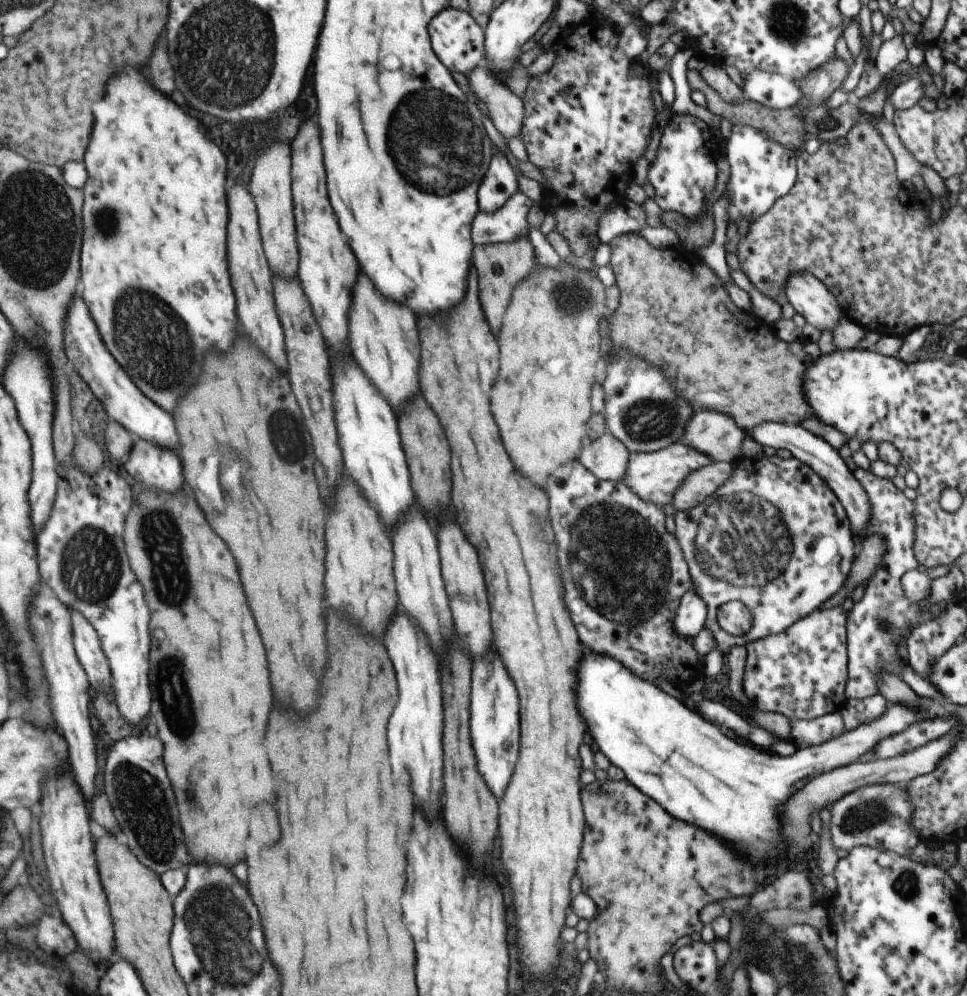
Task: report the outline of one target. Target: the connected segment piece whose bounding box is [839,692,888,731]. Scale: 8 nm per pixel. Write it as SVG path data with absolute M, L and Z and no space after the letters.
M879 692L864 699L849 699L845 708L839 711L844 731L853 730L881 716L887 705L888 702Z

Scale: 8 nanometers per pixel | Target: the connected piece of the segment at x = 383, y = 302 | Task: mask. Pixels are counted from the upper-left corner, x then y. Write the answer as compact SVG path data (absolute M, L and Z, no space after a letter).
M361 272L361 282L357 282L357 298L353 298L353 346L351 354L355 362L369 374L369 380L389 398L389 406L399 408L405 404L407 398L411 398L417 390L417 366L419 366L419 340L417 340L417 328L415 328L415 318L411 310L395 300L385 298L375 290L369 278Z

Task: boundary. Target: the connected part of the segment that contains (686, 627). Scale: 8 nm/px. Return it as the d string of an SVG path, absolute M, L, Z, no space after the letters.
M692 586L680 598L680 604L673 620L673 630L683 638L694 639L696 634L704 627L706 619L706 606L693 591Z

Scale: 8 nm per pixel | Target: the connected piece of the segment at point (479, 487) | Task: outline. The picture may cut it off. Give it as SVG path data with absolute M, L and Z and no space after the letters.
M469 270L469 298L457 306L457 310L449 310L449 314L441 314L441 318L419 318L421 322L421 392L423 398L433 406L433 412L437 418L441 418L441 426L445 426L445 438L449 438L449 446L453 446L453 508L455 508L455 518L465 526L465 534L469 534L469 542L477 546L483 578L485 578L485 588L487 588L487 602L491 610L491 630L493 630L493 646L497 646L497 654L501 654L501 662L507 668L511 680L515 682L517 694L519 694L519 718L521 718L521 738L519 738L519 756L513 768L513 774L507 782L505 788L505 798L501 798L501 830L499 830L499 840L501 840L501 860L509 876L509 884L513 890L513 904L515 904L515 914L517 914L517 944L519 944L519 958L523 962L523 968L531 972L531 976L543 976L549 968L555 966L557 962L557 936L559 930L563 928L565 914L569 912L569 880L573 876L579 844L581 844L581 830L583 830L583 814L581 814L581 802L579 802L579 756L577 748L583 742L585 736L585 720L577 712L575 704L575 684L577 684L577 664L581 658L581 646L575 634L575 628L569 620L569 614L563 606L563 586L561 586L561 574L555 558L555 540L551 532L551 518L548 515L548 495L544 486L535 486L527 478L523 478L509 462L501 442L499 442L499 432L493 422L493 416L489 412L489 390L497 374L497 344L495 336L489 332L489 326L483 318L479 300L477 300L477 274L475 270Z

